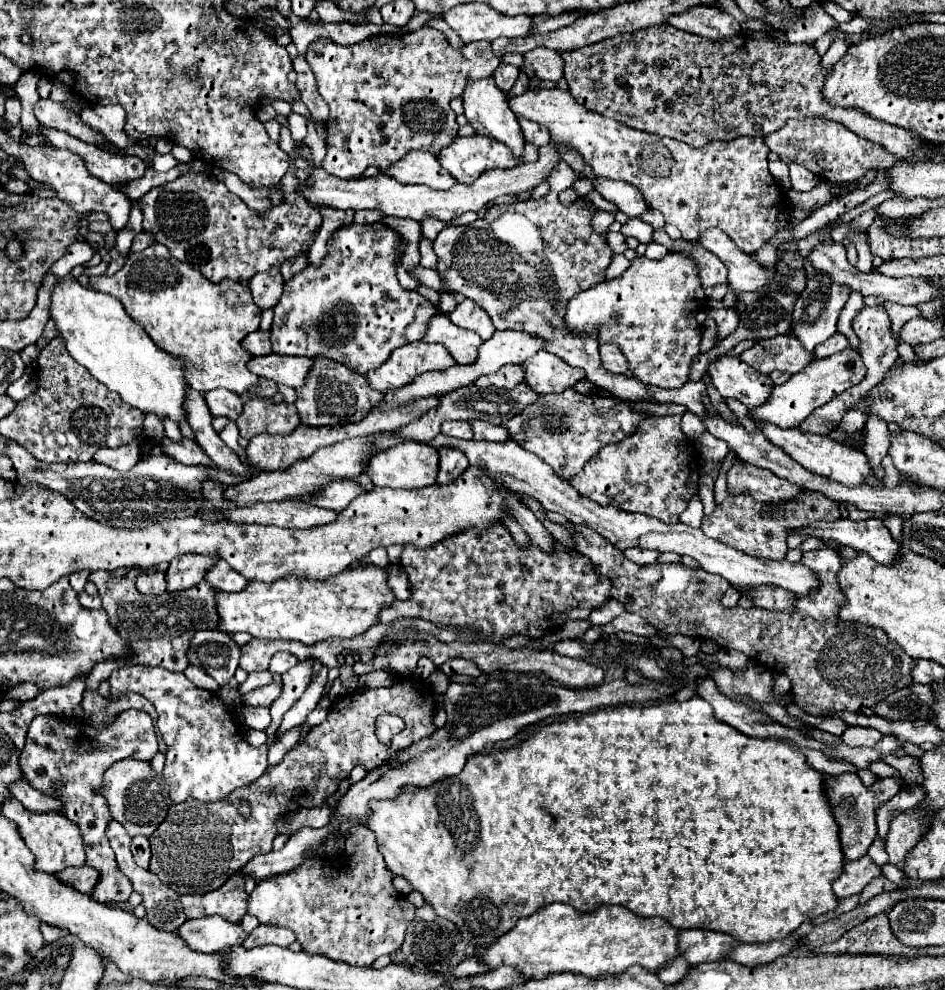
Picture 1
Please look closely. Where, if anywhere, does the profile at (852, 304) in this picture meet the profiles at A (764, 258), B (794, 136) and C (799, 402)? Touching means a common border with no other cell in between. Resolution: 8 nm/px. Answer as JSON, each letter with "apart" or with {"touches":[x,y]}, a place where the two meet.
{"A":"apart","B":"apart","C":{"touches":[854,348]}}

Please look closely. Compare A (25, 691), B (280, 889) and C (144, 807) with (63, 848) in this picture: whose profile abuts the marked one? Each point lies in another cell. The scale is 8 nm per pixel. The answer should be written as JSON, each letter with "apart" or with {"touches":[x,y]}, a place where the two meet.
{"A":"apart","B":"apart","C":"apart"}

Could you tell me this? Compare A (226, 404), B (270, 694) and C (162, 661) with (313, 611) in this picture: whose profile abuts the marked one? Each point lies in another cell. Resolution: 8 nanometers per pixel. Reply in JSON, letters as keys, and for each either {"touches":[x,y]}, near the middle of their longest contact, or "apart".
{"A":"apart","B":"apart","C":{"touches":[215,609]}}

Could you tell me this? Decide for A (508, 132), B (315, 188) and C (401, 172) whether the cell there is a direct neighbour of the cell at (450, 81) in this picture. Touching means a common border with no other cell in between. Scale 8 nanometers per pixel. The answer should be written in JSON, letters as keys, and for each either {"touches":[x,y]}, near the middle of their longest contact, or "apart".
{"A":{"touches":[474,79]},"B":{"touches":[338,177]},"C":{"touches":[407,152]}}

